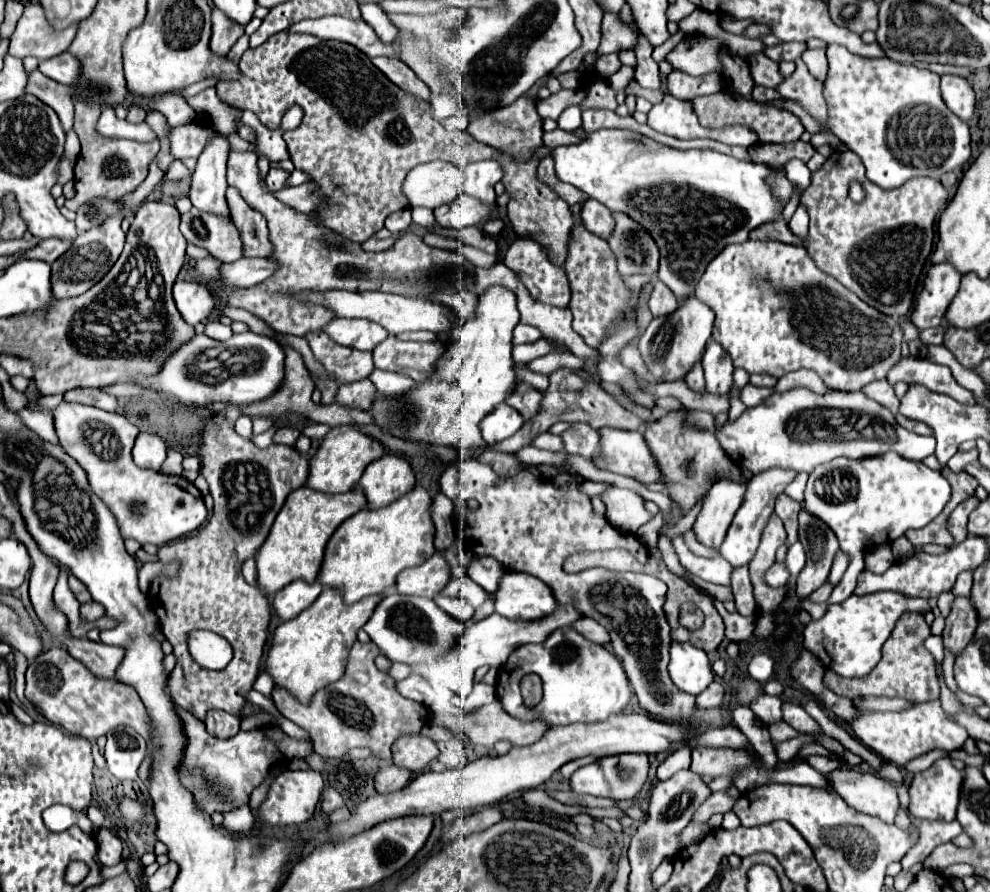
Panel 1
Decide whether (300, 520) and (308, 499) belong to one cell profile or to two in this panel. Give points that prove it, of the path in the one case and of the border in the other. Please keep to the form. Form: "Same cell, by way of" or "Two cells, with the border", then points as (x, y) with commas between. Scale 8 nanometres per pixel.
Same cell, by way of (307, 510)

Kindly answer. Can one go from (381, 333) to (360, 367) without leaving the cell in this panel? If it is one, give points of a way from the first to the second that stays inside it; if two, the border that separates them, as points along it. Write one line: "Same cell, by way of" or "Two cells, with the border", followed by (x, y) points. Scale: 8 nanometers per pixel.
Two cells, with the border (323, 330), (338, 345), (372, 352)

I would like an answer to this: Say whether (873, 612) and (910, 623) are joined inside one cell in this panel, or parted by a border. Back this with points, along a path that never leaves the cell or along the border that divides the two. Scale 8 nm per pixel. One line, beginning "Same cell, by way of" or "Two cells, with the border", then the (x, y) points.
Two cells, with the border (872, 669), (880, 662), (882, 647), (892, 634), (898, 619), (901, 619), (901, 616), (908, 612)

